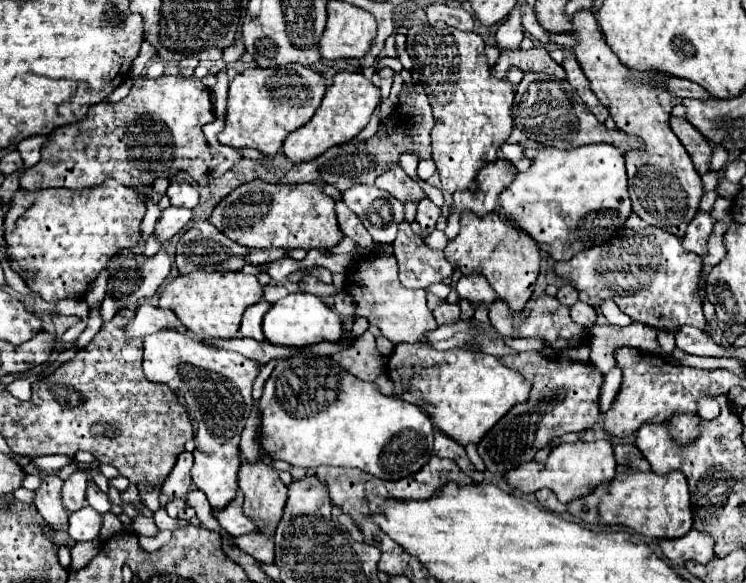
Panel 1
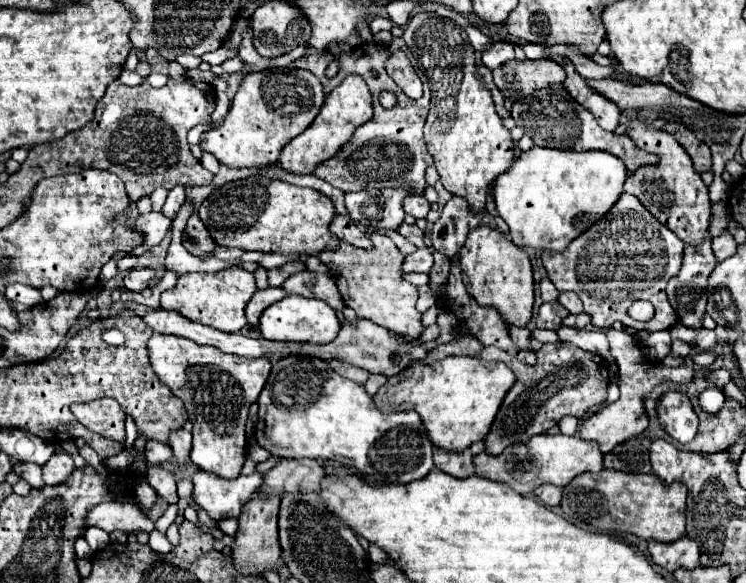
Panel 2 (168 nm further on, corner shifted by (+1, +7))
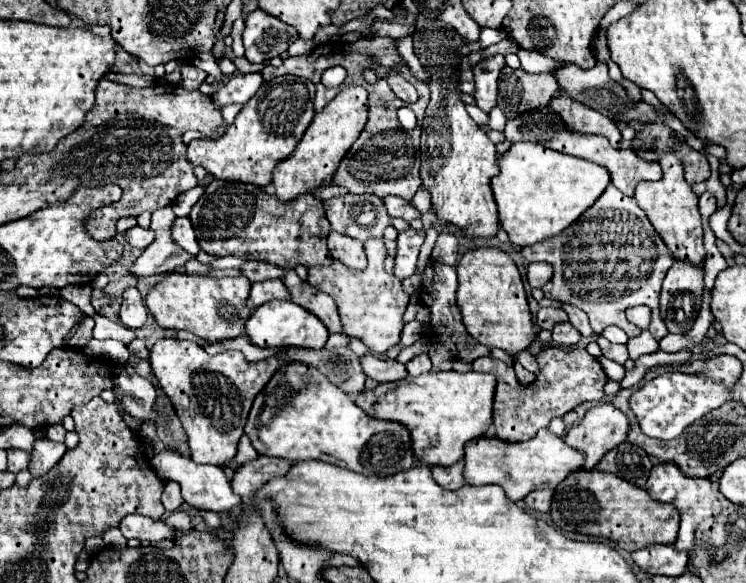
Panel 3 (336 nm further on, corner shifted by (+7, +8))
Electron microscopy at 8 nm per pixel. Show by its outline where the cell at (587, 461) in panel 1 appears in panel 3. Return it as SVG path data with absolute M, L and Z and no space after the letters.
M548 428L540 430L528 442L506 444L498 438L476 438L468 442L464 454L464 480L474 486L500 484L512 502L524 500L532 490L556 488L570 472L580 470L584 464L584 452L568 448L568 444L552 434Z

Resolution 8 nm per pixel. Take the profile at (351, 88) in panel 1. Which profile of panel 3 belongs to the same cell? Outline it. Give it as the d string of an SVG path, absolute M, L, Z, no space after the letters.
M346 86L342 92L336 94L334 100L330 100L310 122L306 128L302 140L298 142L292 156L280 160L280 164L274 168L274 188L276 196L280 200L292 200L302 192L312 192L318 186L322 186L326 180L332 180L334 170L338 168L344 154L350 150L358 134L362 132L366 124L368 104L366 104L366 90L362 86Z

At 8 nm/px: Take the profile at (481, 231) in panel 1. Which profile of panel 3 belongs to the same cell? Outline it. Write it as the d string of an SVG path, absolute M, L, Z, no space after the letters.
M474 248L462 254L458 266L458 306L462 312L462 322L470 336L480 344L502 348L508 354L516 354L528 348L534 338L532 316L528 310L528 300L520 272L508 252L500 248Z

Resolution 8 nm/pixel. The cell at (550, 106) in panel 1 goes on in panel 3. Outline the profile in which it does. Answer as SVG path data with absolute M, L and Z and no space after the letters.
M542 106L542 108L534 108L532 112L524 112L524 116L516 116L512 120L506 122L504 134L510 142L536 142L542 144L546 148L570 154L570 156L578 156L590 162L596 162L600 166L604 166L616 188L620 188L624 194L634 196L634 186L640 180L660 180L662 178L662 170L658 162L646 162L642 160L636 150L632 148L612 148L612 144L608 144L608 140L604 140L604 136L586 136L582 132L572 132L556 112L552 112L550 106Z

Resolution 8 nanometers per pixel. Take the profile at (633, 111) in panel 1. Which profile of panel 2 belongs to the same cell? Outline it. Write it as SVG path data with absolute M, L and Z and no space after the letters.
M620 117L622 123L630 123L628 135L636 145L644 151L656 153L660 157L660 165L656 167L642 167L634 177L628 177L624 183L624 191L638 197L640 203L662 223L666 225L672 233L678 235L686 245L698 247L706 235L708 235L708 225L710 225L710 199L708 199L708 187L700 179L698 173L694 173L694 167L690 165L690 157L686 157L686 151L674 137L660 129L650 129L648 121L636 121Z

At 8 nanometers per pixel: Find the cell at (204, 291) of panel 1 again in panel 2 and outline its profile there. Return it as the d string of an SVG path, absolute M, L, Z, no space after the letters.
M230 267L218 273L188 273L178 277L174 289L168 289L160 297L160 307L166 311L178 311L190 321L214 327L218 331L236 333L246 325L246 303L252 299L256 291L254 275L250 271Z

